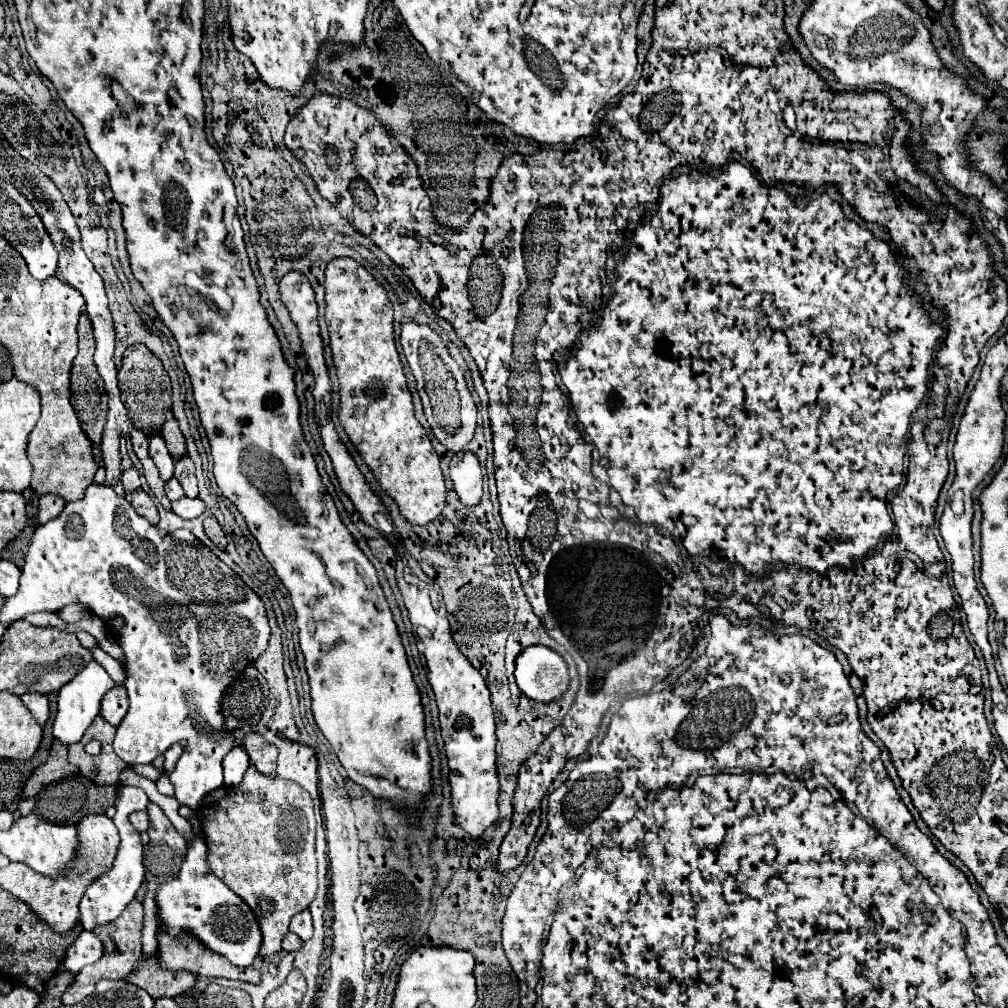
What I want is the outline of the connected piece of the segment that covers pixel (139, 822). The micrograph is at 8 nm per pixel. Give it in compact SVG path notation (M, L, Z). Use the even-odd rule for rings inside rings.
M142 810L142 812L132 812L130 814L130 822L132 826L138 830L138 832L146 832L148 830L148 812Z

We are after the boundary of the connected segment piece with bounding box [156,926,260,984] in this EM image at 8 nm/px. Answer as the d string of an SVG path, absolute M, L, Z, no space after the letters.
M158 926L156 938L158 938L158 956L156 956L156 960L162 968L168 968L172 972L186 970L186 972L192 972L196 976L222 976L222 978L244 980L244 982L252 982L252 984L258 984L258 980L260 980L260 972L256 968L234 968L234 964L230 964L230 960L226 960L224 956L218 956L216 952L206 948L200 940L196 940L186 930L178 936L170 936L164 926Z

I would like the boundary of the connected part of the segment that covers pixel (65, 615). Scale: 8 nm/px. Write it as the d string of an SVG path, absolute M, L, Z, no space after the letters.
M70 604L70 606L66 606L58 616L66 622L66 624L74 624L74 622L78 622L80 618L84 618L88 614L88 608L84 606L84 604Z

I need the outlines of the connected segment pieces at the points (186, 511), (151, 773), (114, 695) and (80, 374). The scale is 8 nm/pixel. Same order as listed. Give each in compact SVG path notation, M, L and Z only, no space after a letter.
M184 496L182 500L172 502L172 512L178 514L180 518L186 518L186 520L198 518L204 510L206 510L206 504L200 498L188 498L188 496Z
M137 764L132 767L137 774L150 778L152 781L156 781L162 774L165 774L165 770L158 770L152 764Z
M114 686L112 690L108 690L102 698L102 710L100 710L100 716L110 722L112 726L118 726L122 722L122 718L126 716L128 712L128 694L126 694L126 688L122 686Z
M86 314L80 316L78 320L78 356L72 364L72 372L70 372L70 390L72 390L72 406L76 410L76 416L82 424L82 430L88 434L88 438L92 440L92 444L98 444L100 442L100 436L102 436L102 428L104 428L104 422L106 422L106 412L108 412L108 406L106 406L106 390L104 390L104 384L102 384L102 378L96 370L96 362L94 362L94 350L96 350L96 340L94 340L94 332L92 332L92 324L90 324L90 318Z

